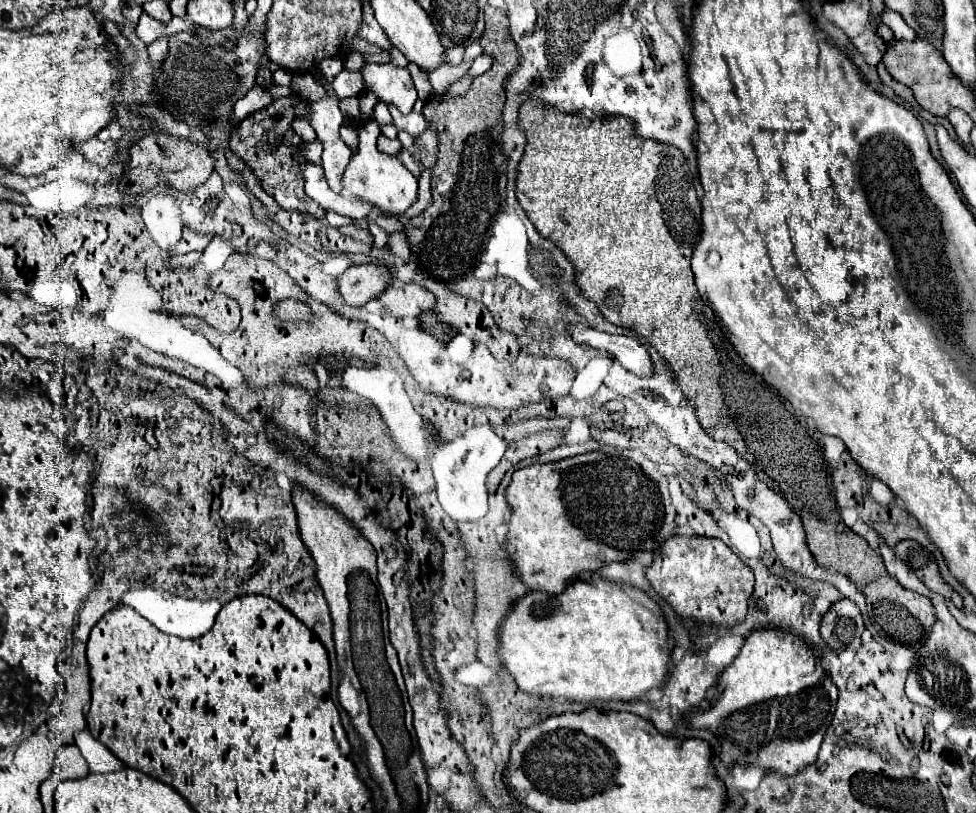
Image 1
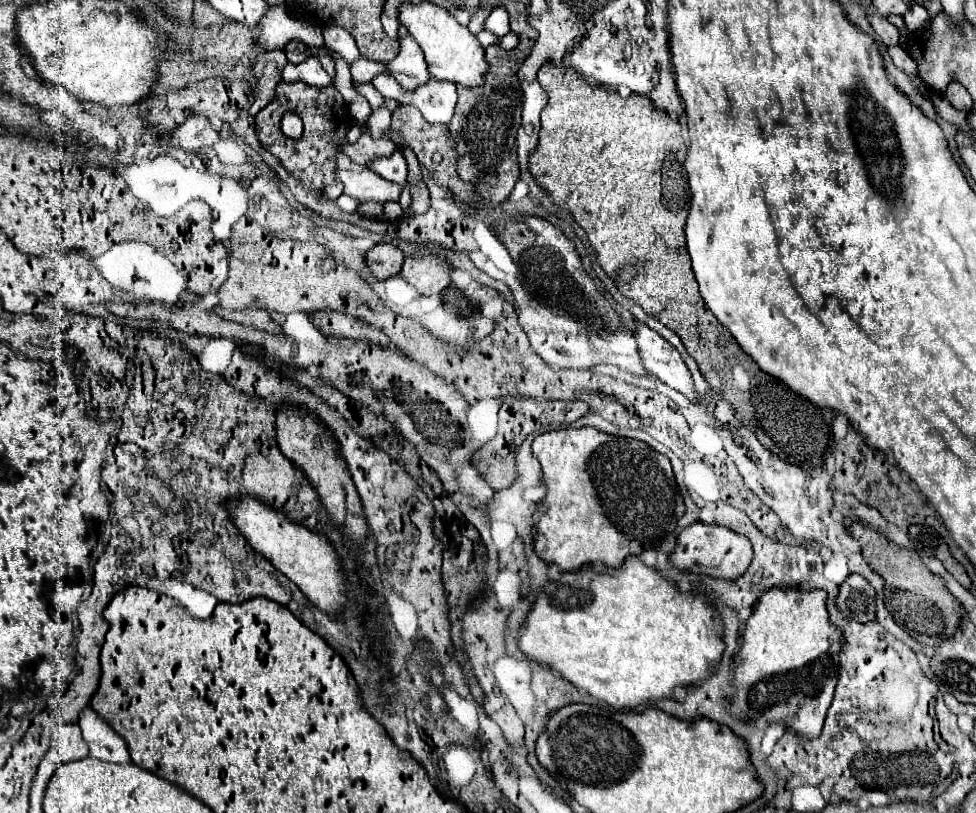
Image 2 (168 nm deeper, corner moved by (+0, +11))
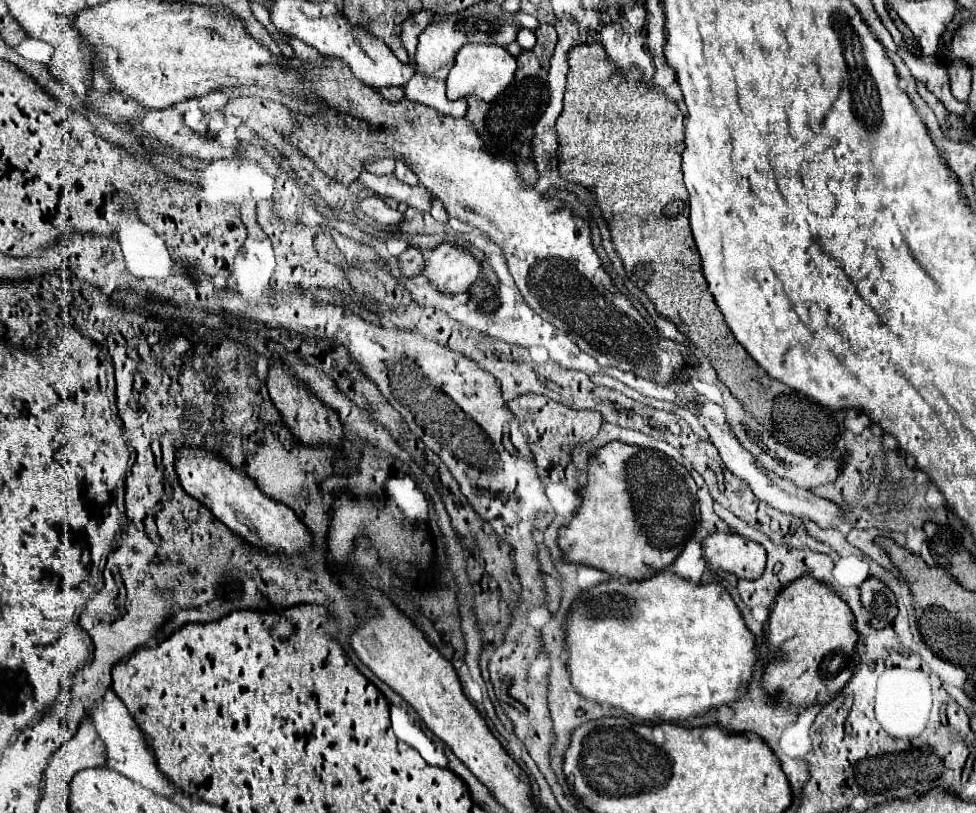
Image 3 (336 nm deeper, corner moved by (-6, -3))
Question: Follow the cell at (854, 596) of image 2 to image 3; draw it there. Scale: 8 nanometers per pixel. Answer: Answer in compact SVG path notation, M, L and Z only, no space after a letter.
M867 578L861 584L861 604L871 612L871 624L875 628L885 628L893 624L897 616L895 594L877 578Z

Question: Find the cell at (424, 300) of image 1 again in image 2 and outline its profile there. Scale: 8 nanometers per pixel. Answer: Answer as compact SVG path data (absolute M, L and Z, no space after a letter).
M433 254L425 256L409 256L399 272L399 278L407 280L421 296L439 294L449 286L451 268L443 258Z

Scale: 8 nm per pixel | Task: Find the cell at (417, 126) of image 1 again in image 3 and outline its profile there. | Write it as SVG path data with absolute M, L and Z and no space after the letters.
M415 74L407 84L405 84L405 96L427 104L431 108L435 108L441 114L453 116L453 118L461 118L467 114L467 100L459 98L459 100L447 100L445 98L445 80L437 80L433 76L427 74Z

